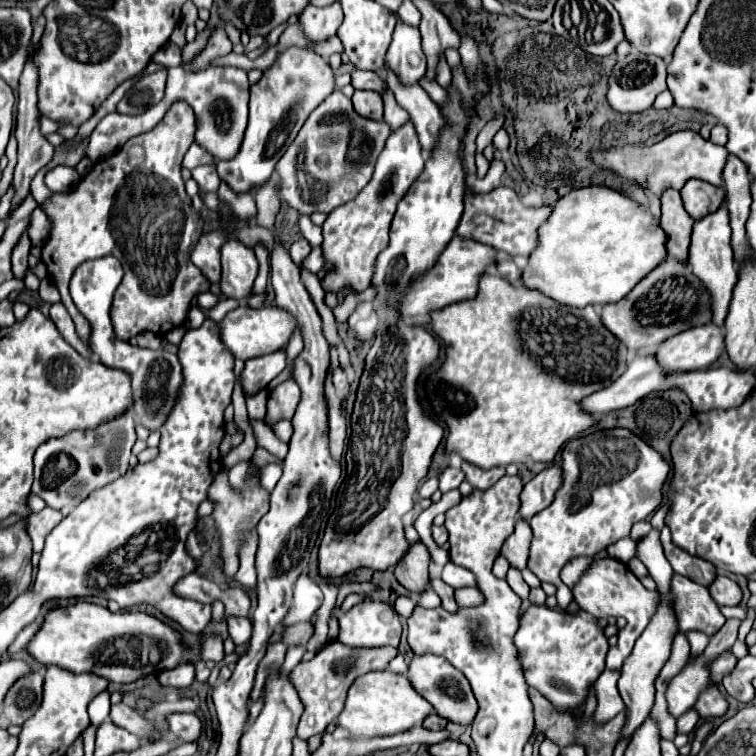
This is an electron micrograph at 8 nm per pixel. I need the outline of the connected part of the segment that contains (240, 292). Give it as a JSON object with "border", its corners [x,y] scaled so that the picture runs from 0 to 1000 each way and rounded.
{"border":[[[303,313],[303,319],[298,319],[292,327],[292,353],[292,385],[300,393],[311,393],[319,398],[332,393],[335,372],[340,366],[340,343],[335,329]]]}

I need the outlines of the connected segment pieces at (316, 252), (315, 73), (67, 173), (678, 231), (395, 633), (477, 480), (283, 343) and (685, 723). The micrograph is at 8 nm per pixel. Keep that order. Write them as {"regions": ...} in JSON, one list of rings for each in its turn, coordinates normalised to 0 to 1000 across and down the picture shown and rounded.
{"regions":[[[[419,327],[401,343],[401,356],[411,361],[422,361],[425,353],[427,353],[427,337],[425,337],[425,327]]],[[[385,62],[377,70],[372,70],[364,86],[348,97],[345,107],[332,115],[329,163],[321,189],[308,210],[287,213],[290,234],[311,255],[332,255],[335,250],[348,247],[356,239],[366,213],[374,208],[380,194],[393,181],[406,152],[433,126],[438,126],[440,118],[443,104],[430,75],[398,62]]],[[[78,218],[60,231],[60,245],[70,255],[91,255],[102,247],[102,242],[104,242],[102,226],[97,221],[89,221],[89,218]]],[[[880,250],[874,255],[874,300],[885,311],[882,329],[885,329],[888,340],[909,343],[909,329],[911,329],[911,313],[914,313],[917,295],[919,292],[903,276],[898,253]]],[[[485,792],[448,813],[448,848],[462,856],[528,856],[530,813],[517,798]]],[[[612,610],[612,626],[618,631],[618,636],[628,644],[628,647],[647,647],[652,639],[657,639],[665,628],[668,628],[668,618],[660,620],[628,620],[623,612]]],[[[316,403],[306,414],[300,414],[300,419],[290,427],[290,433],[292,433],[292,451],[300,456],[300,462],[306,462],[306,467],[313,475],[321,475],[321,478],[377,462],[388,440],[398,438],[390,419],[385,419],[385,414],[380,414],[377,409],[369,409],[366,403],[348,403],[345,409]]],[[[914,938],[914,940],[909,940],[906,946],[898,948],[898,954],[896,954],[896,967],[898,967],[898,970],[914,970],[914,967],[922,962],[922,956],[925,956],[925,943],[922,943],[919,938]]]]}

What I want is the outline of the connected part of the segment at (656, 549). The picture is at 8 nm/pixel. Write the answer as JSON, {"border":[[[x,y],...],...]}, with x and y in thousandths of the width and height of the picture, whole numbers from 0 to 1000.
{"border":[[[861,700],[861,705],[856,705],[848,716],[843,716],[843,726],[845,726],[845,739],[856,750],[864,769],[869,771],[869,782],[882,784],[890,753],[888,753],[882,737],[877,734],[877,724],[874,724],[874,716],[872,714],[872,702]]]}

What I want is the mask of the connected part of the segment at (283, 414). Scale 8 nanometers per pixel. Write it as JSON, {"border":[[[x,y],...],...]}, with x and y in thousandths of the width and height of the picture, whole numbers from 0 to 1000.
{"border":[[[377,504],[366,509],[356,520],[351,560],[369,557],[369,554],[385,554],[393,533],[396,533],[396,509],[390,504]]]}

